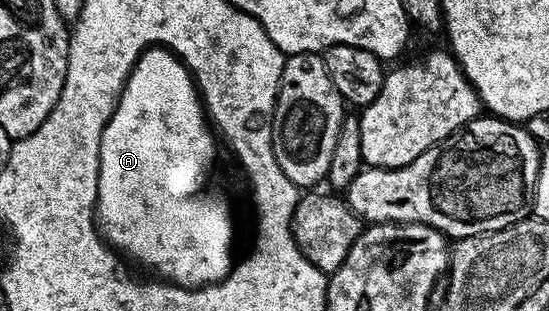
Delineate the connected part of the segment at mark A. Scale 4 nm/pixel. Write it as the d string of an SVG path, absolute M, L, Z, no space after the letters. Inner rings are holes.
M155 47L141 54L129 78L121 89L113 113L105 123L101 132L101 145L99 146L99 175L101 175L101 220L105 220L105 232L121 244L121 248L129 248L133 256L141 256L141 260L149 260L149 264L165 264L165 272L169 276L177 276L177 280L213 280L213 276L221 276L225 272L225 264L229 264L229 220L225 220L225 208L221 204L205 204L205 200L185 200L197 184L201 184L201 172L205 172L205 164L209 164L209 152L217 145L209 140L211 130L207 130L207 113L201 99L200 91L194 80L187 78L187 73L172 52Z

